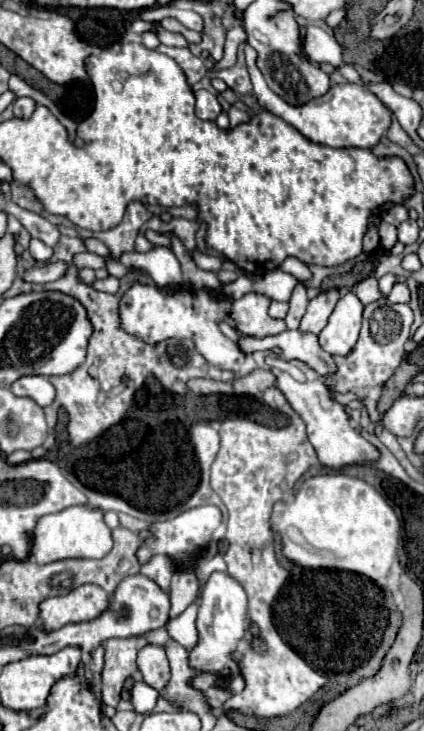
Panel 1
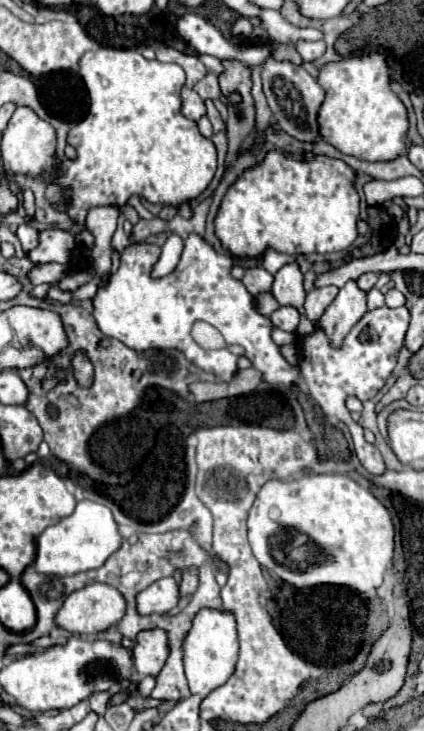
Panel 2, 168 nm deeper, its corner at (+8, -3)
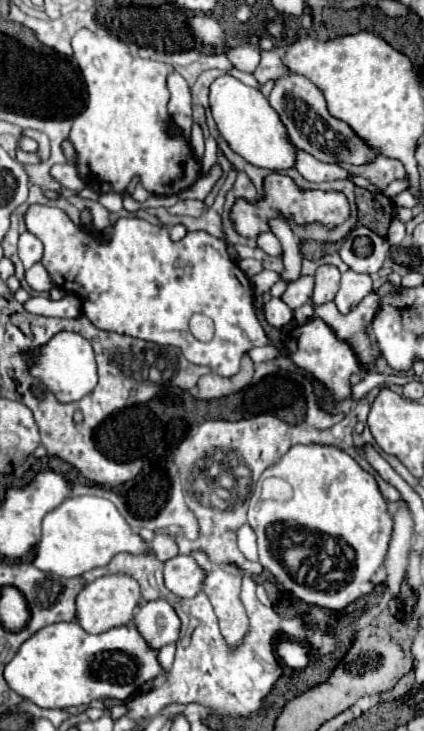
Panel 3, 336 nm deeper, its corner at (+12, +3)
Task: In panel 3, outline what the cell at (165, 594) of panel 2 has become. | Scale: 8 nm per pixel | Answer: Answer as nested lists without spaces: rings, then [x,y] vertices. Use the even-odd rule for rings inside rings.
[[[174,556],[164,564],[164,584],[180,598],[192,598],[202,590],[204,572],[192,556]]]

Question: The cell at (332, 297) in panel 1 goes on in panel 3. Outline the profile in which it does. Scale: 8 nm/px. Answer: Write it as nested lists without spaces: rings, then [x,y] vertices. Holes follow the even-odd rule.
[[[320,266],[314,276],[316,276],[316,286],[312,294],[312,304],[320,306],[336,296],[340,284],[340,272],[334,266]]]

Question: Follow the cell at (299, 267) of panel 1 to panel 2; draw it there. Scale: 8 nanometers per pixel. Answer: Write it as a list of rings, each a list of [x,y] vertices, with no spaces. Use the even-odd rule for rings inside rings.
[[[268,248],[268,250],[264,252],[264,268],[266,268],[268,272],[272,272],[272,274],[276,274],[284,264],[290,264],[292,260],[294,260],[292,256],[280,254],[280,252],[272,250],[272,248]]]

